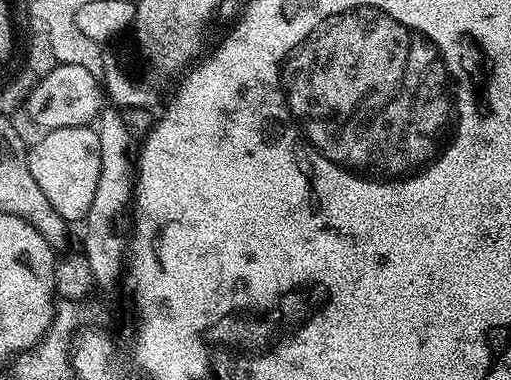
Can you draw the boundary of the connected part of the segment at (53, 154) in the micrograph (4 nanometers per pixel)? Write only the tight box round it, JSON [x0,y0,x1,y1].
[28,125,102,223]

